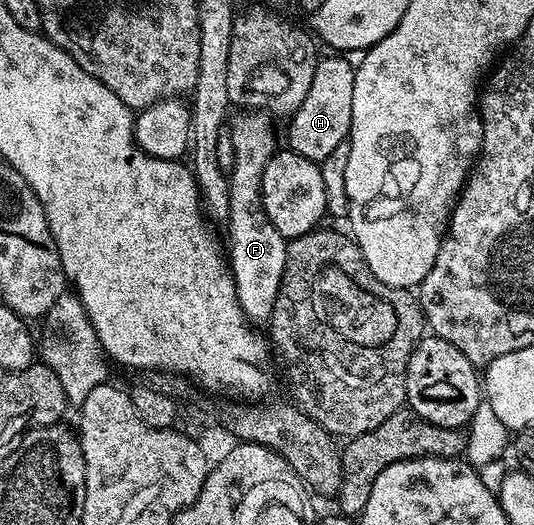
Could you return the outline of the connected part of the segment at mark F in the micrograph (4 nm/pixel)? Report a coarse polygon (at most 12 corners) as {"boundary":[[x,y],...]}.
{"boundary":[[255,109],[230,120],[229,266],[248,320],[266,324],[288,245],[261,177],[277,150]]}

